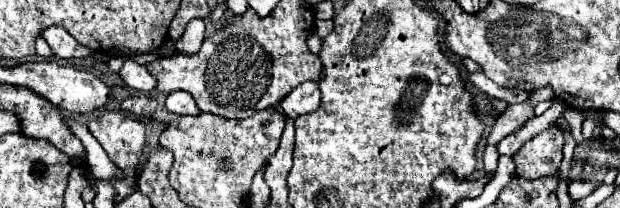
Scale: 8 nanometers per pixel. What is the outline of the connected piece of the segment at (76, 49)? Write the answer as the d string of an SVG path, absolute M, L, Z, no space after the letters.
M50 25L40 33L46 43L50 45L52 53L56 57L62 59L70 59L70 57L88 57L92 55L92 51L88 47L82 47L66 29L62 29L60 25Z

